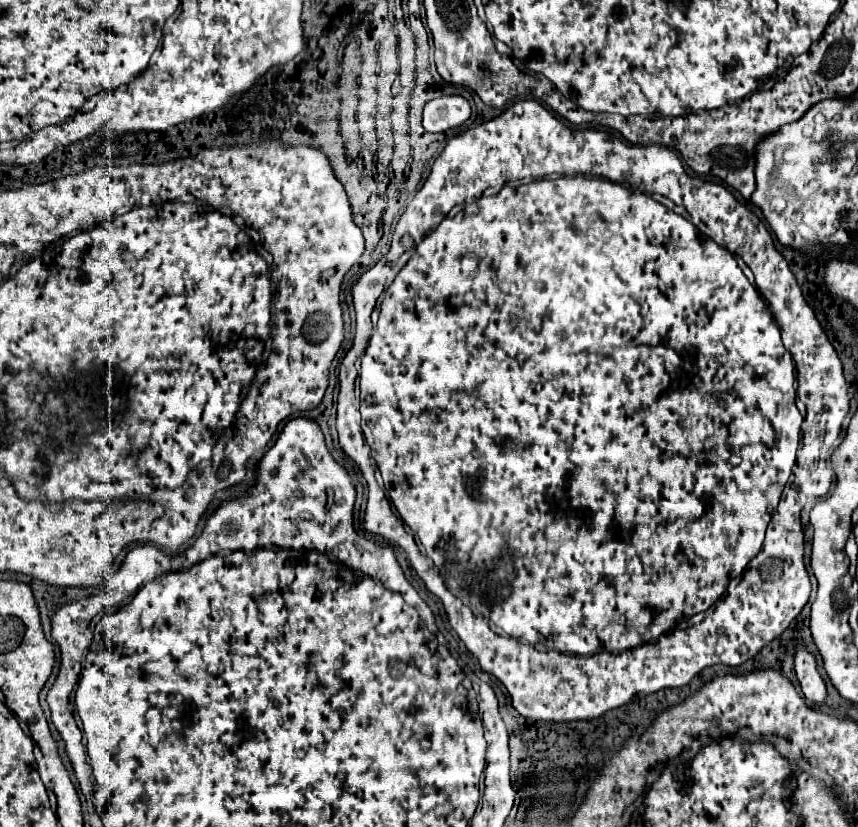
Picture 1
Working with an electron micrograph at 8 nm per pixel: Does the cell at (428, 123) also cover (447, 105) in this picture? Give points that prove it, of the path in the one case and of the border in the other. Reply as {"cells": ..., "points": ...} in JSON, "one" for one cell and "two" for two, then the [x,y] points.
{"cells":"one","points":[[432,108]]}

